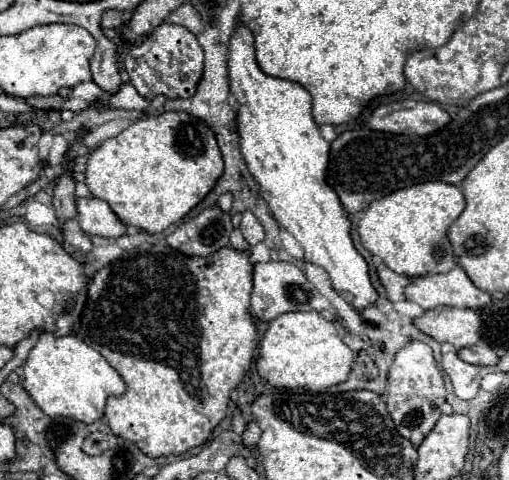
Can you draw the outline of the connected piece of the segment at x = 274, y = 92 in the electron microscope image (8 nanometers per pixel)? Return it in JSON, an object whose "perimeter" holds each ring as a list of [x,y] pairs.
{"perimeter":[[[238,23],[231,40],[229,40],[229,82],[231,94],[239,102],[237,110],[237,128],[241,136],[241,156],[261,186],[261,196],[273,212],[275,220],[293,234],[305,250],[305,262],[325,268],[331,276],[331,284],[335,290],[349,292],[353,296],[355,310],[361,312],[367,306],[375,304],[378,294],[369,278],[367,260],[355,250],[351,240],[351,220],[345,216],[339,196],[325,182],[327,166],[329,166],[329,142],[321,138],[319,126],[311,116],[311,94],[297,82],[273,78],[261,72],[255,60],[254,37],[251,31]]]}

